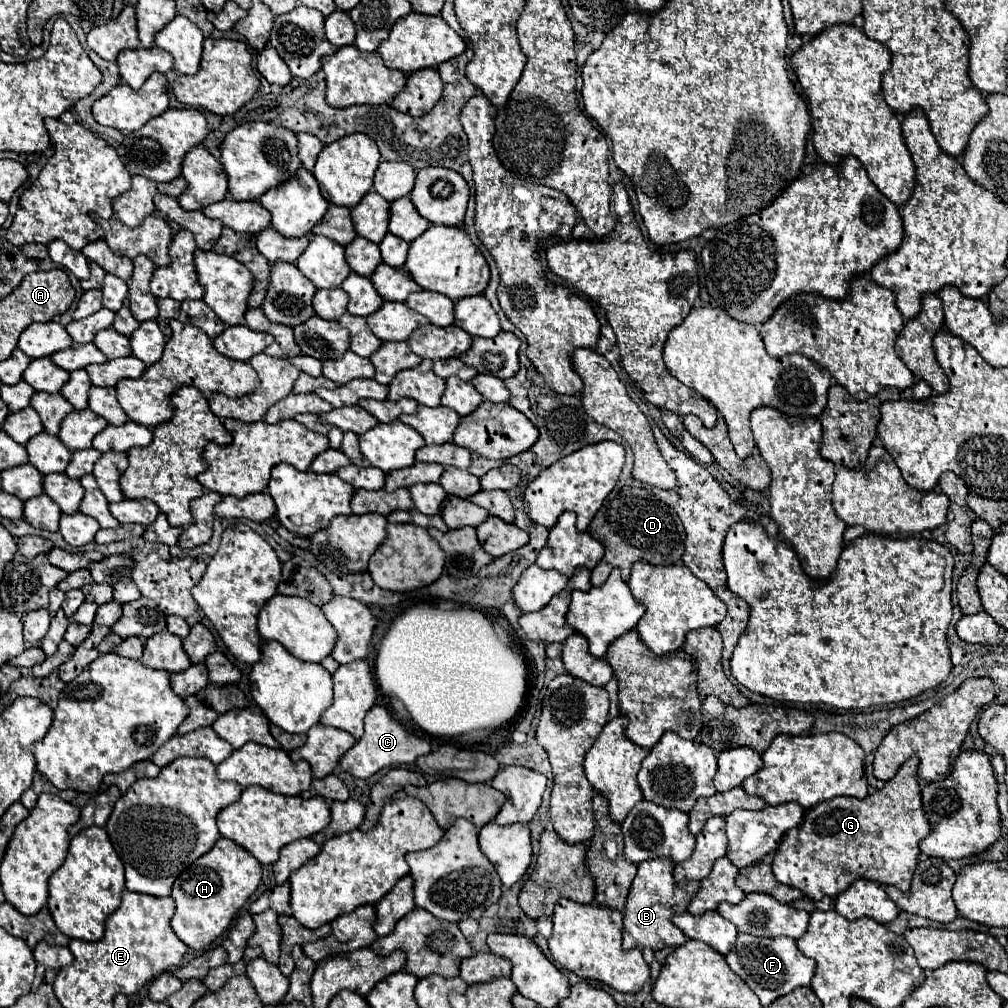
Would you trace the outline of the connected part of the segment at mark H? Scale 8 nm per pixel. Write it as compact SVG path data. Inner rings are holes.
M220 837L216 845L196 859L172 885L172 899L176 901L176 913L172 917L172 931L190 949L202 951L210 947L232 923L232 917L258 889L262 881L260 863L234 841Z

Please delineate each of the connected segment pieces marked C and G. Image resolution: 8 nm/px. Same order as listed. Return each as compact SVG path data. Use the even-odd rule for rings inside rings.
M374 705L364 719L364 735L360 741L354 743L352 749L348 749L344 753L344 757L340 759L340 765L344 771L348 771L354 777L362 777L368 779L370 775L374 775L378 769L390 767L392 763L414 763L416 757L430 753L430 743L426 739L416 737L414 733L406 731L396 719L390 717L388 709L382 705Z
M910 757L894 779L866 799L836 797L808 809L802 825L784 835L774 855L772 871L776 879L804 891L814 901L836 897L858 879L870 879L884 887L894 885L904 893L910 891L920 853L918 845L930 831L922 809L916 767L918 757Z

